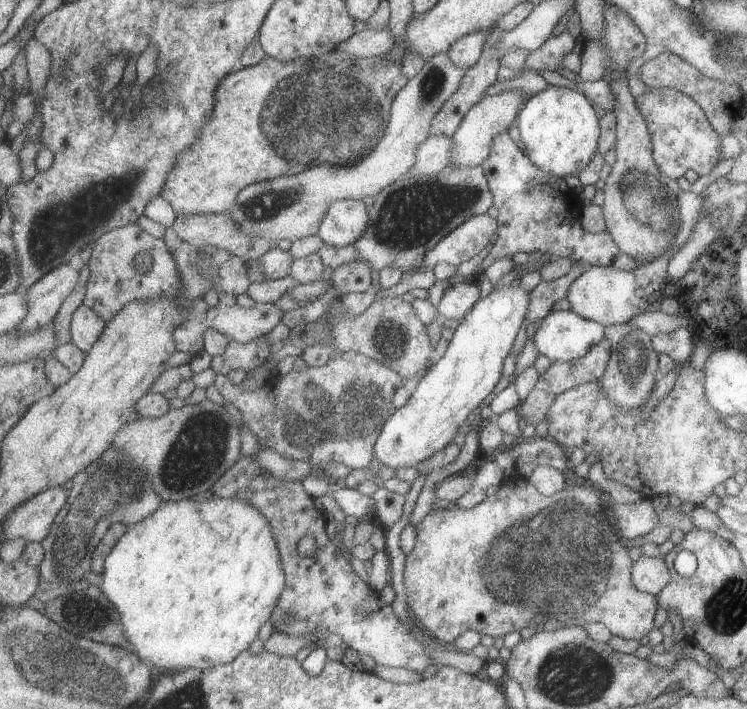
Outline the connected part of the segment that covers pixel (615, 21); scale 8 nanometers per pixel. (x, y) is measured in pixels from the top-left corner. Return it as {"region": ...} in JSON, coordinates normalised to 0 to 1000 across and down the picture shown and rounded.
{"region":[[[810,1],[807,6],[807,45],[799,56],[780,55],[780,71],[776,79],[776,96],[774,107],[776,114],[797,114],[807,110],[815,99],[839,97],[845,86],[863,73],[866,59],[855,39],[846,31],[837,17],[826,13]]]}

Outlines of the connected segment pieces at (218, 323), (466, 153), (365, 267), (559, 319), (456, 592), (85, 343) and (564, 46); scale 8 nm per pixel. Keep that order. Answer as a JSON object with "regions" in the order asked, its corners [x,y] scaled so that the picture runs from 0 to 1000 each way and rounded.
{"regions":[[[[261,420],[258,434],[253,437],[253,451],[248,454],[246,460],[240,460],[232,474],[234,475],[238,495],[261,502],[268,501],[273,495],[272,474],[280,464],[297,470],[307,480],[328,484],[343,480],[345,475],[352,475],[360,471],[363,465],[368,465],[368,460],[373,454],[379,454],[379,446],[382,446],[382,440],[376,439],[365,427],[343,427],[341,432],[335,434],[325,434],[319,429],[305,432],[297,427],[290,429],[290,432],[282,432],[274,420]]],[[[676,127],[668,134],[649,137],[622,164],[614,183],[605,190],[609,200],[606,231],[604,237],[633,237],[645,234],[659,214],[660,195],[671,186],[679,186],[693,171],[697,152],[701,152],[705,135],[695,127]]],[[[477,368],[454,375],[444,386],[446,403],[459,416],[465,413],[486,413],[499,403],[499,379],[491,370]]],[[[763,437],[735,441],[719,457],[719,468],[714,471],[712,482],[720,499],[732,504],[735,509],[760,511],[778,506],[778,502],[782,502],[788,491],[809,480],[807,460],[774,446]]],[[[691,671],[673,680],[668,693],[636,717],[620,718],[613,714],[598,717],[598,719],[577,718],[576,722],[557,739],[558,769],[556,776],[545,783],[542,824],[545,827],[546,848],[549,852],[548,865],[561,879],[561,883],[570,889],[580,900],[606,914],[608,906],[622,891],[637,890],[644,896],[653,896],[659,900],[675,900],[681,891],[693,891],[699,886],[710,886],[716,890],[740,890],[751,886],[762,886],[763,882],[780,884],[786,879],[807,880],[819,897],[829,897],[837,903],[855,904],[865,897],[874,884],[874,870],[880,863],[878,841],[857,835],[845,824],[845,795],[839,783],[841,770],[822,749],[817,726],[813,725],[809,714],[809,698],[798,683],[784,681],[778,685],[758,684],[754,691],[736,700],[724,700],[712,683],[701,674]]],[[[107,430],[96,447],[95,471],[98,484],[106,488],[111,496],[122,495],[127,482],[141,468],[143,456],[131,446],[119,432]]],[[[754,44],[748,51],[735,52],[719,71],[703,76],[701,97],[716,100],[752,96],[754,79],[766,73],[770,54]]]]}

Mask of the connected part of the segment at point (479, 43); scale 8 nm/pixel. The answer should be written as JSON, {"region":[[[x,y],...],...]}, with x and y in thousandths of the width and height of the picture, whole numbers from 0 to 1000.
{"region":[[[663,41],[631,45],[631,48],[625,48],[612,56],[612,61],[606,62],[604,72],[600,75],[604,79],[604,85],[617,96],[631,97],[644,83],[649,62],[652,62],[655,51],[663,45]]]}

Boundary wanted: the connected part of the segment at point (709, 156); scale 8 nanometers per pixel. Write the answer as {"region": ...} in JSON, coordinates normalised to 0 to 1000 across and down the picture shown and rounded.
{"region":[[[865,123],[861,133],[850,135],[849,147],[869,186],[874,230],[889,250],[906,254],[922,240],[941,248],[969,226],[965,220],[965,193],[922,135],[898,124]]]}

